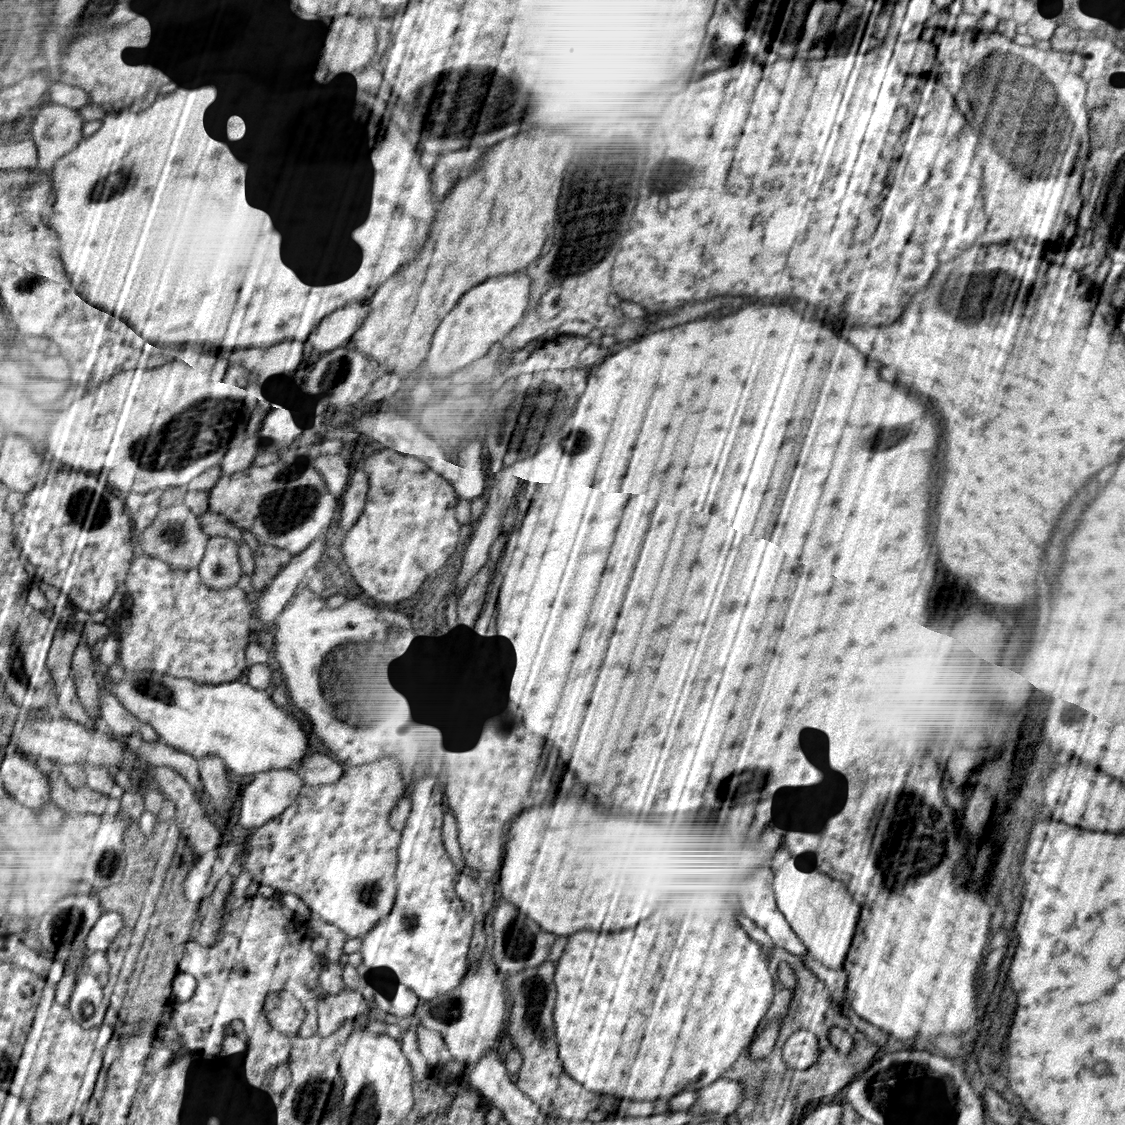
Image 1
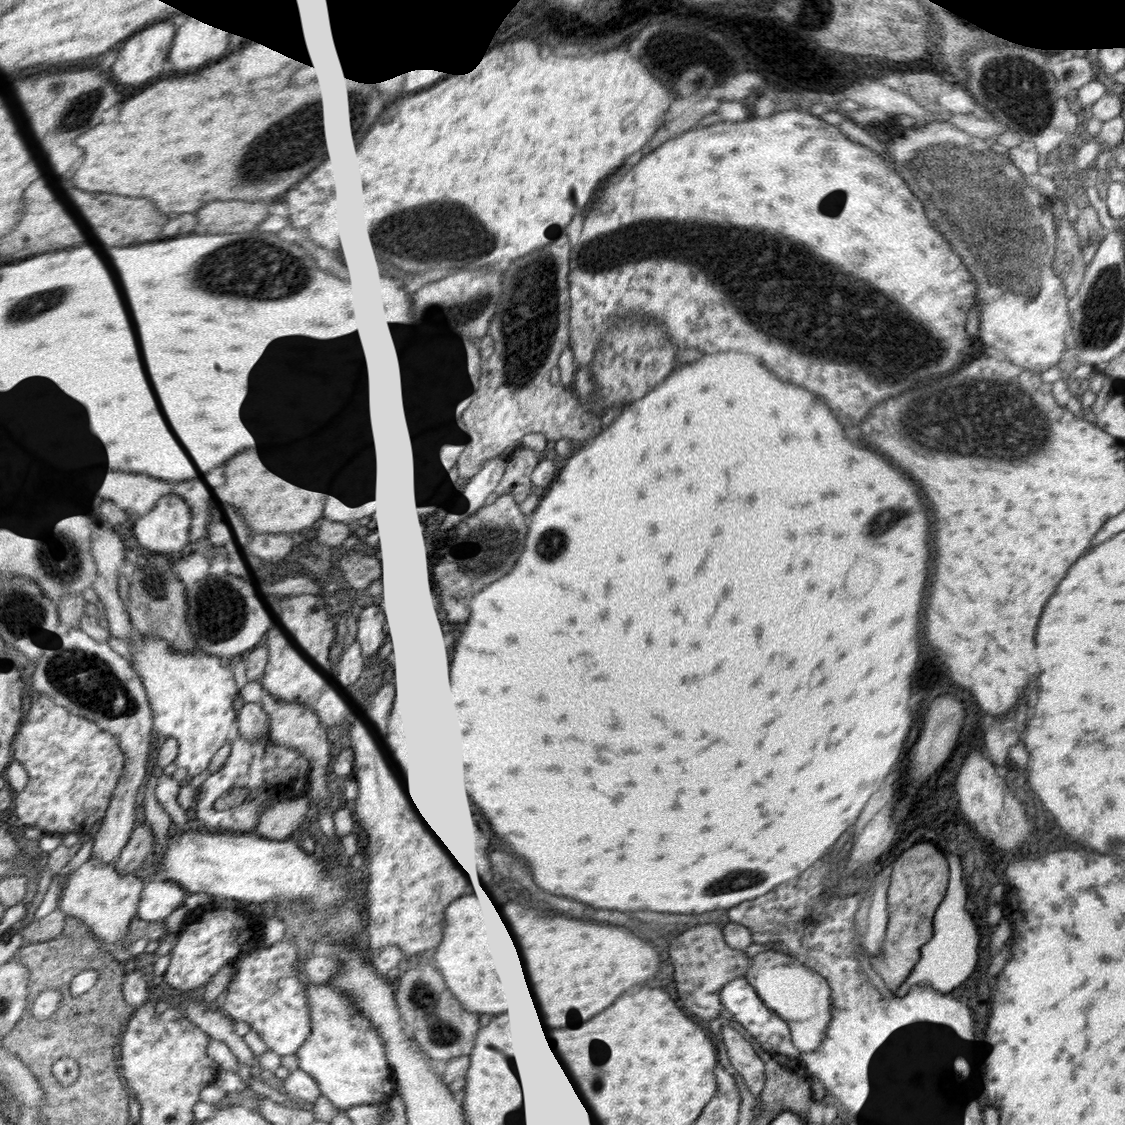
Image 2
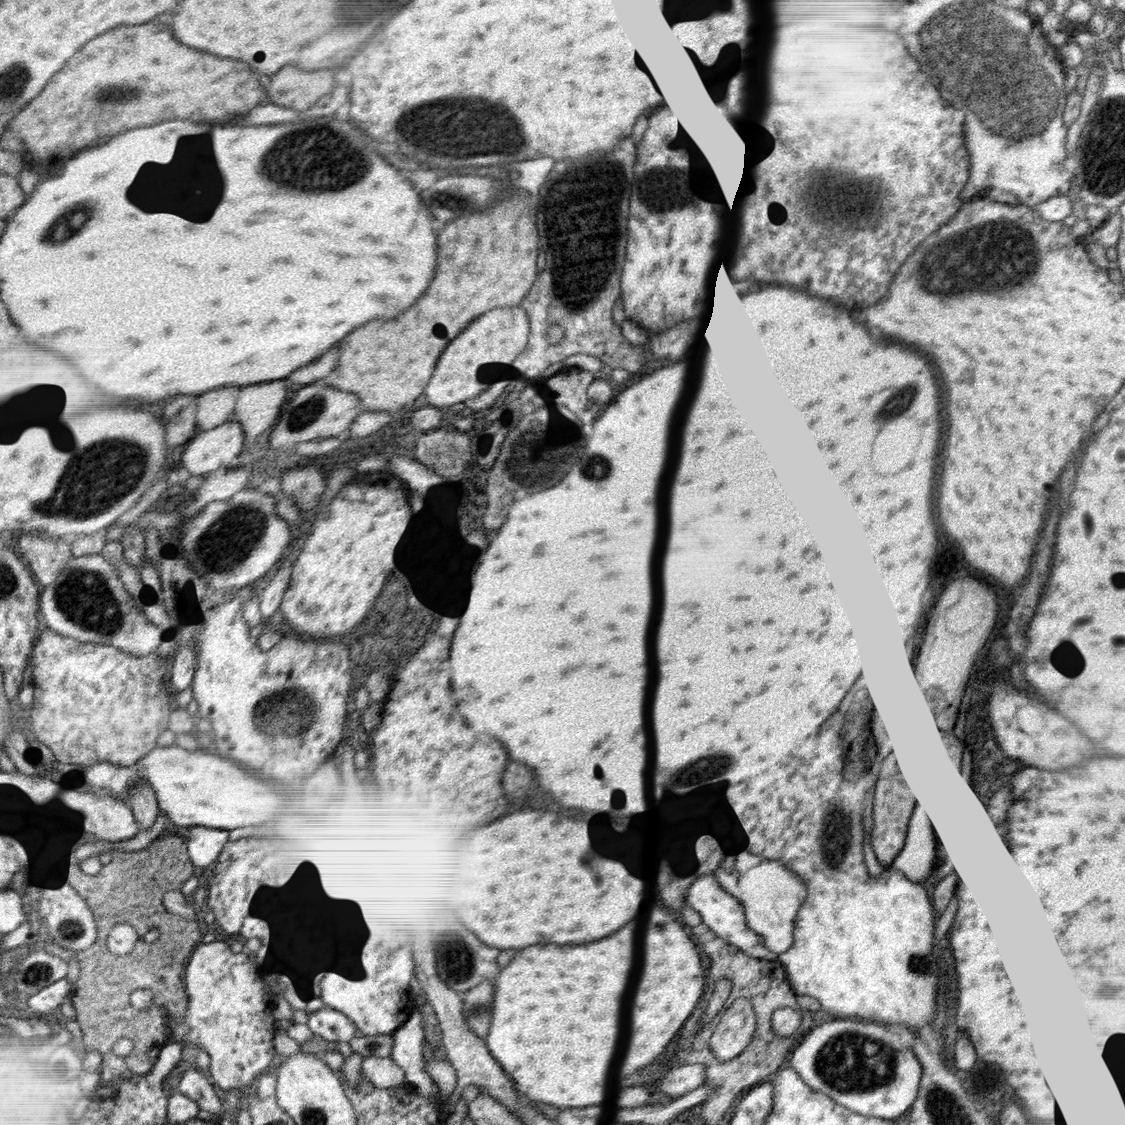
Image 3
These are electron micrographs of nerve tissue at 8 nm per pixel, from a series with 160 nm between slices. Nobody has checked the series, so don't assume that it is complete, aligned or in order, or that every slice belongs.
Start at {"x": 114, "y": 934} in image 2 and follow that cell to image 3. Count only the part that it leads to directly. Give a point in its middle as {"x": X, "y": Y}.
{"x": 110, "y": 819}

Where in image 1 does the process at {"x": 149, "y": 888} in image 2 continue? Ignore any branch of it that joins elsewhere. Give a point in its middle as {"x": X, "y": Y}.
{"x": 268, "y": 796}

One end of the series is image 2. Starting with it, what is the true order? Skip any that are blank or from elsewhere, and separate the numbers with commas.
2, 3, 1

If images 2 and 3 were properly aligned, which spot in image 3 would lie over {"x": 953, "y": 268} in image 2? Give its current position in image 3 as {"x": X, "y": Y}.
{"x": 967, "y": 125}

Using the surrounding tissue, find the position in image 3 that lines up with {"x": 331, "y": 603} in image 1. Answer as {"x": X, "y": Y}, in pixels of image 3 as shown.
{"x": 259, "y": 649}

